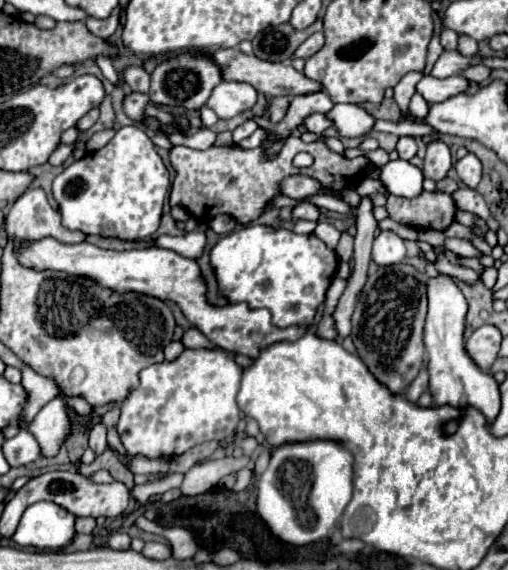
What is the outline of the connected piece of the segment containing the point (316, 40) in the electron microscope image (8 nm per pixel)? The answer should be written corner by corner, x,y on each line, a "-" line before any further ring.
316,32
316,34
312,34
308,40
304,40
304,42
300,44
300,48
296,48
296,52
292,54
292,60
296,60
296,58
308,60
308,58
314,56
322,46
324,46
324,34
322,34
322,32

